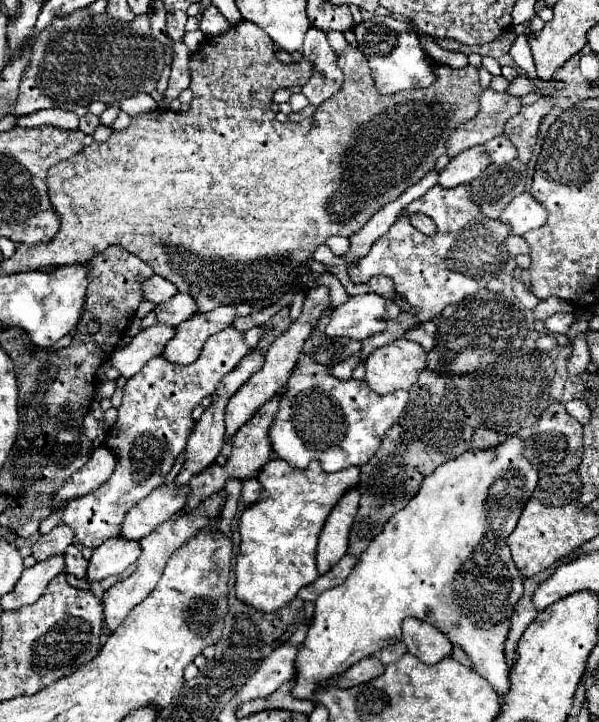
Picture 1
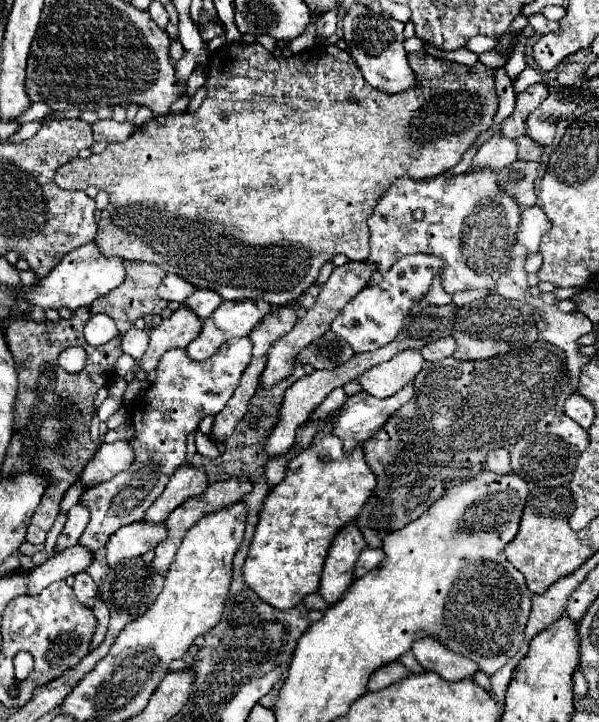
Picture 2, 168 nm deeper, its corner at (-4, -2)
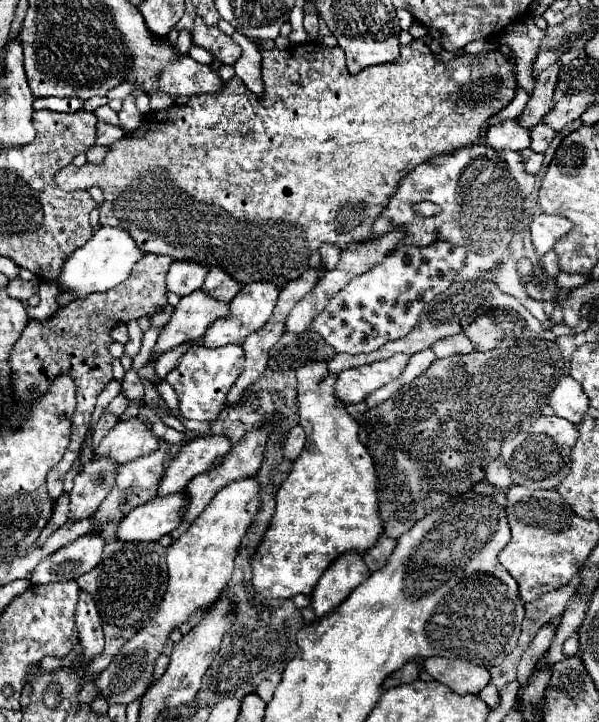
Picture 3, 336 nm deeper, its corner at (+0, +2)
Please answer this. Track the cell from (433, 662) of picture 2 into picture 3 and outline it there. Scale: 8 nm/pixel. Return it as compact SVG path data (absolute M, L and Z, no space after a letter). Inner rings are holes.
M447 657L425 659L425 669L435 681L447 685L451 691L459 695L479 693L491 679L485 665L473 665L467 661L455 661Z

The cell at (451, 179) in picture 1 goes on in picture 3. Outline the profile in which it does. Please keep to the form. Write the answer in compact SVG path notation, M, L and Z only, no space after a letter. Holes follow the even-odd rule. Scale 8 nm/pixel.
M515 119L493 125L483 139L483 145L495 147L495 151L505 151L505 149L523 151L529 147L529 143L531 143L529 129L519 127L519 123Z

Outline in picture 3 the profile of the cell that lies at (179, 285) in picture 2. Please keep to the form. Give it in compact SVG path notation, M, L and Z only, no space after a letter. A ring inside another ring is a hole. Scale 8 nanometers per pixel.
M173 261L165 283L169 291L183 297L201 289L205 275L207 275L207 269L203 265L187 263L187 261Z

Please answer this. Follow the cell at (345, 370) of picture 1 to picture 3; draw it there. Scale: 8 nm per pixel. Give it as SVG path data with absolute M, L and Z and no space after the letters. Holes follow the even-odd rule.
M295 425L295 427L289 431L287 439L285 439L285 445L283 445L283 459L295 461L295 459L299 457L299 453L301 453L303 445L305 445L305 431L303 431L301 425Z

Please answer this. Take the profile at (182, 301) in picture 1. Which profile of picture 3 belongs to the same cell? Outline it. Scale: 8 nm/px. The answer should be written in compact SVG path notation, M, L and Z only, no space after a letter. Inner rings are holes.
M219 267L211 269L205 277L205 283L201 287L201 291L205 291L207 295L213 295L213 299L221 299L221 301L231 301L233 295L237 295L241 291L241 283L237 283L235 279L231 279L231 275L227 275L225 271L221 271Z

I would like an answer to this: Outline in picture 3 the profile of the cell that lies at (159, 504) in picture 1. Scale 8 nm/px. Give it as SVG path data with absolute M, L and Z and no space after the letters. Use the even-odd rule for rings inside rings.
M207 435L187 441L169 463L157 495L167 497L173 493L181 493L193 477L213 471L213 467L219 465L219 459L223 459L229 449L231 445L225 435Z

